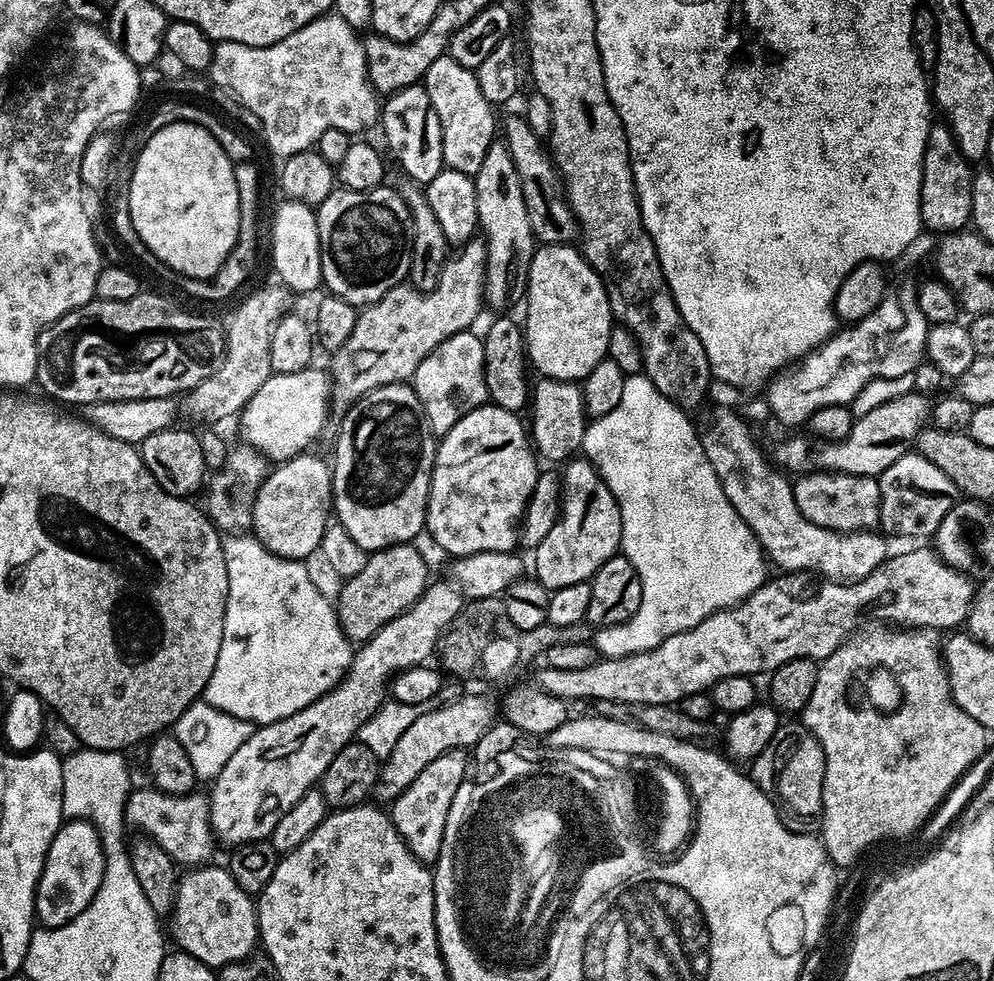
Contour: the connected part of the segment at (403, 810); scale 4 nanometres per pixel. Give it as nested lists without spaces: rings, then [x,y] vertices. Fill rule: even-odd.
[[[460,750],[442,754],[418,774],[418,778],[414,779],[405,792],[391,801],[390,815],[398,834],[423,864],[435,865],[439,858],[443,830],[446,827],[446,814],[450,814],[450,804],[454,801],[454,794],[465,780],[463,775],[468,759],[469,757]]]

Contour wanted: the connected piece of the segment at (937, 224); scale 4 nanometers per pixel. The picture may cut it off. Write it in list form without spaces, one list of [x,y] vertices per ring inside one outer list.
[[[933,123],[926,138],[922,158],[922,186],[920,187],[920,223],[935,234],[961,231],[971,221],[970,186],[973,165],[958,150],[956,139],[947,123]]]

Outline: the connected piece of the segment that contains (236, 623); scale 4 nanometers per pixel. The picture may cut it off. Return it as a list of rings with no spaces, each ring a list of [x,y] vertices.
[[[228,534],[223,541],[228,593],[222,622],[222,650],[218,650],[218,662],[214,662],[214,674],[206,682],[202,700],[253,726],[273,724],[290,714],[298,714],[298,710],[336,687],[352,664],[354,645],[340,628],[335,603],[320,593],[305,561],[282,558],[266,550],[251,534]]]

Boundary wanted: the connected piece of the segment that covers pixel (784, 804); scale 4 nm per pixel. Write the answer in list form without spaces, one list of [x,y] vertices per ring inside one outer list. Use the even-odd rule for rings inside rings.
[[[800,722],[781,723],[774,738],[766,742],[766,750],[762,750],[762,754],[751,761],[750,768],[752,781],[764,791],[766,798],[770,798],[778,818],[791,832],[811,833],[812,827],[815,829],[821,823],[826,758],[823,757],[818,738],[810,729]]]

